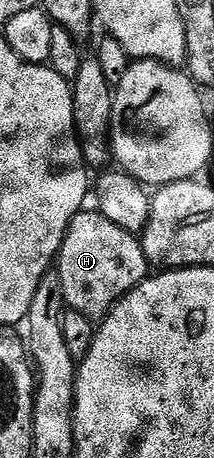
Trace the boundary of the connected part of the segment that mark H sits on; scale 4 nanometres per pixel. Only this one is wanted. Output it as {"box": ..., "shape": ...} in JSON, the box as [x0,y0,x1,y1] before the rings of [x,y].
{"box":[55,211,151,319],"shape":[[[82,211],[70,223],[55,262],[55,271],[63,279],[63,295],[68,308],[83,311],[94,319],[105,314],[150,276],[151,266],[138,234],[128,233],[100,211]]]}

